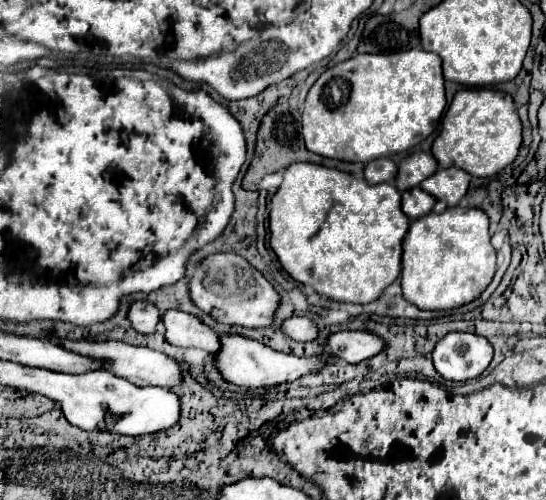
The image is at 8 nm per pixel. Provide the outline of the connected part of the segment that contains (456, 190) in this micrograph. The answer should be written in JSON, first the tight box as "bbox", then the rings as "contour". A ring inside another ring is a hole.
{"bbox":[420,168,472,206],"contour":[[[438,168],[420,184],[420,188],[436,200],[444,200],[448,206],[456,206],[466,194],[470,178],[472,176],[468,172],[462,172],[458,168]]]}

